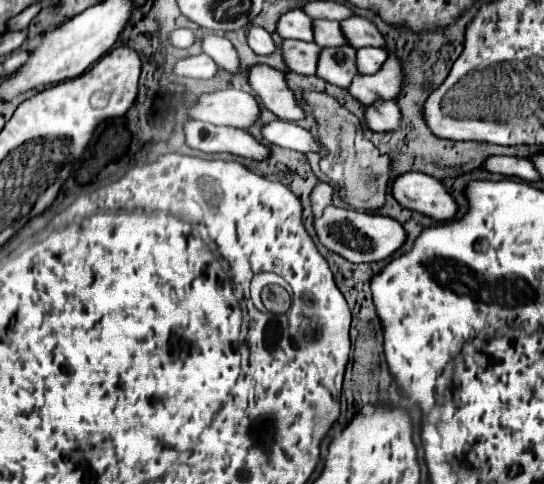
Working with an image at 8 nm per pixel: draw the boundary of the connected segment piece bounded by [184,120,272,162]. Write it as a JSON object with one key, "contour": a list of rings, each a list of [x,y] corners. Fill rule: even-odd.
{"contour":[[[190,120],[184,126],[186,132],[186,144],[190,148],[202,150],[202,152],[230,152],[248,160],[268,160],[272,154],[270,146],[258,142],[252,134],[246,130],[238,128],[228,128],[228,126],[214,126],[214,124],[204,124],[198,120]]]}

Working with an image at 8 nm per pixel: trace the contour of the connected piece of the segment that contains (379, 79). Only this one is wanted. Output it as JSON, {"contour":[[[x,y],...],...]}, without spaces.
{"contour":[[[388,56],[382,70],[372,76],[356,76],[348,92],[356,96],[364,106],[372,106],[378,100],[398,100],[404,90],[404,66],[400,64],[400,56]]]}

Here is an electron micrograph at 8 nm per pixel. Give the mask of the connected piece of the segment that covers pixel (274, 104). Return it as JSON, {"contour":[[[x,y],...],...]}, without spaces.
{"contour":[[[266,64],[252,66],[248,74],[250,86],[260,94],[264,106],[272,110],[280,120],[302,120],[306,114],[290,90],[284,72],[272,70]]]}

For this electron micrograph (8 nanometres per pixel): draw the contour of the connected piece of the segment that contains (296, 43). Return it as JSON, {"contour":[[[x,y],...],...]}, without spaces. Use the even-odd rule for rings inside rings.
{"contour":[[[284,40],[282,56],[298,74],[316,74],[316,58],[320,58],[320,46],[316,42],[302,40]]]}

